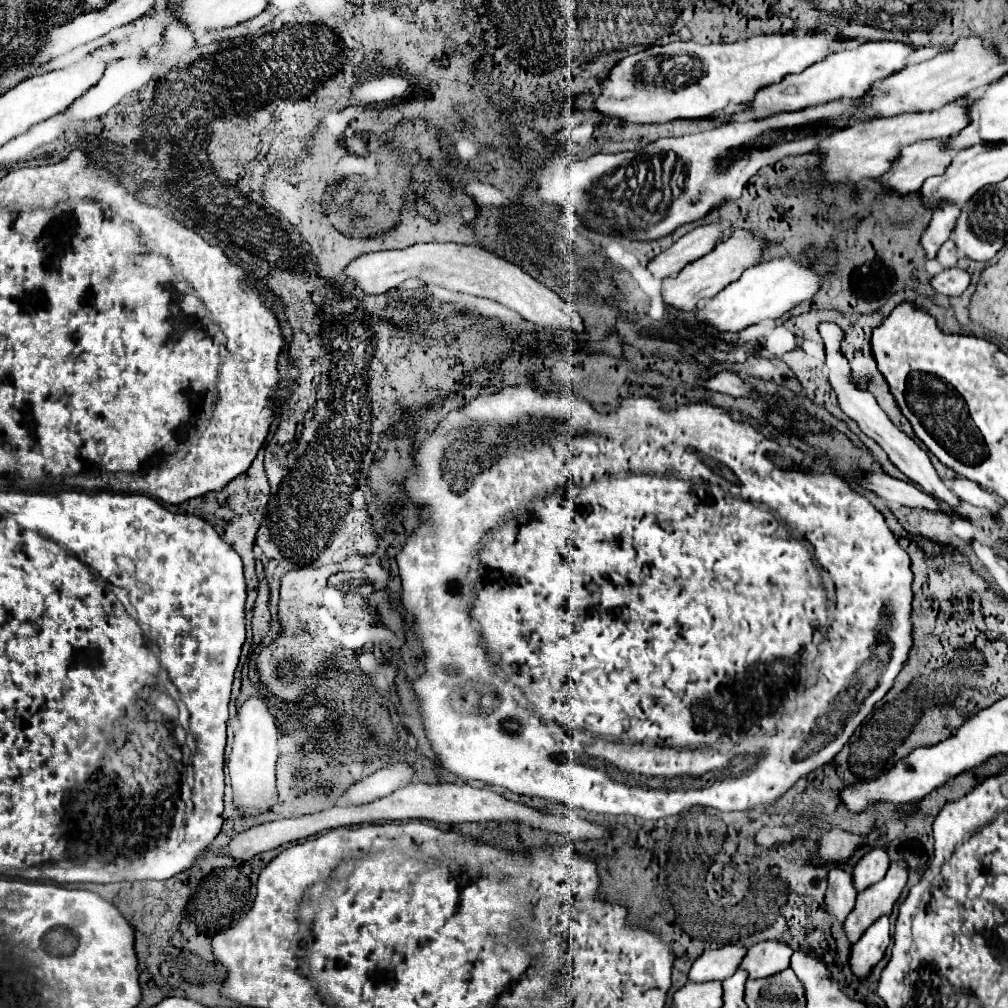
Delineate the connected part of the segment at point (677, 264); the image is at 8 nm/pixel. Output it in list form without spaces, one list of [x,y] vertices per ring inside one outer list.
[[[728,223],[696,227],[694,231],[686,233],[682,239],[678,239],[670,249],[656,255],[648,263],[648,271],[656,279],[676,275],[686,263],[696,261],[696,259],[704,257],[706,253],[710,253],[720,241],[726,239],[728,231],[730,231]]]

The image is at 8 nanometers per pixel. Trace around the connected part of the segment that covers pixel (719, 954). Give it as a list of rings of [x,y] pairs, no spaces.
[[[722,945],[718,949],[704,951],[692,965],[688,981],[706,983],[706,981],[724,981],[736,973],[738,963],[742,961],[748,949],[738,945]]]

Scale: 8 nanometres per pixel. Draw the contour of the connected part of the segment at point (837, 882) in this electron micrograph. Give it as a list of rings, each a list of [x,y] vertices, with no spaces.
[[[832,867],[830,877],[828,877],[828,889],[824,895],[824,911],[828,915],[836,915],[840,923],[844,925],[844,919],[854,907],[856,899],[856,889],[852,885],[850,871],[844,867]]]

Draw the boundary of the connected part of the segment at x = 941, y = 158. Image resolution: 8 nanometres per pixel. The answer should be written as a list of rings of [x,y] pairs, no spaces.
[[[922,141],[916,145],[904,147],[900,159],[892,163],[890,171],[880,175],[880,187],[884,191],[906,195],[922,187],[924,179],[932,175],[942,175],[950,165],[952,155],[944,151],[942,141]]]

